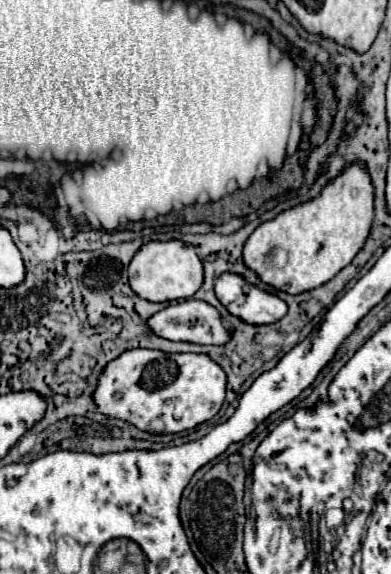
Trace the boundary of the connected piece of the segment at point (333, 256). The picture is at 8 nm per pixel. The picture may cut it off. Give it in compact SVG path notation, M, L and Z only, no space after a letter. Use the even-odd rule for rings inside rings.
M354 162L330 180L314 200L280 212L274 220L262 222L244 244L244 264L266 284L300 294L332 280L352 262L364 246L374 220L374 188L368 168Z

